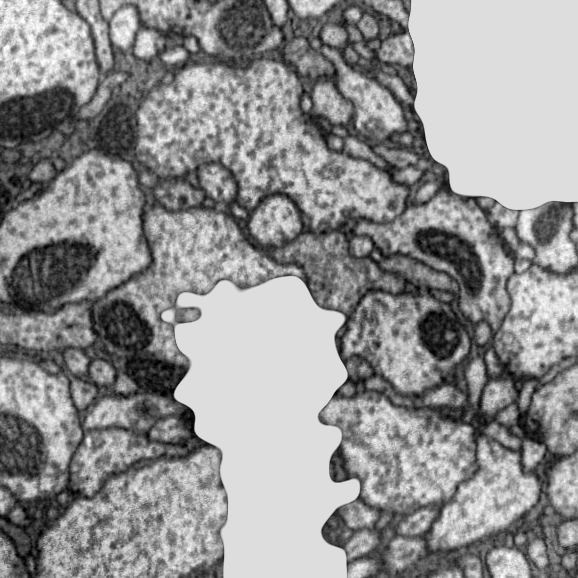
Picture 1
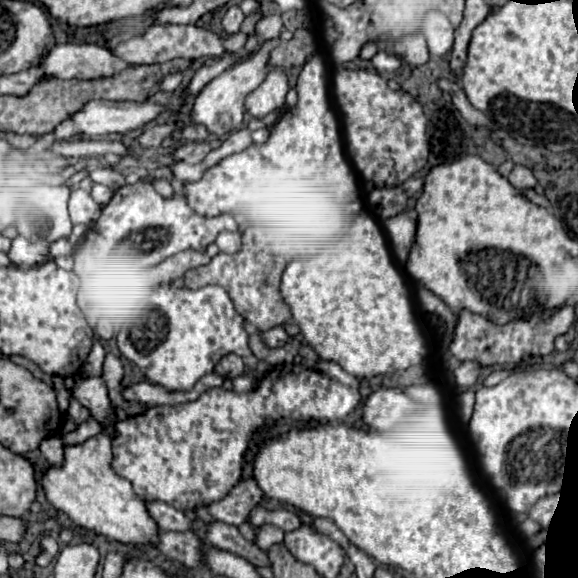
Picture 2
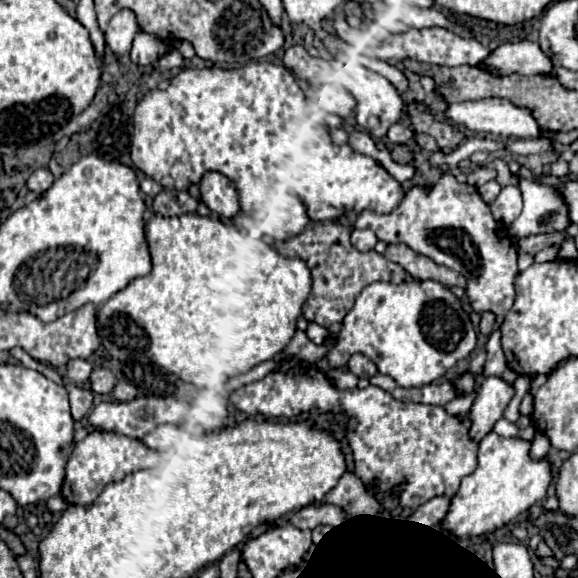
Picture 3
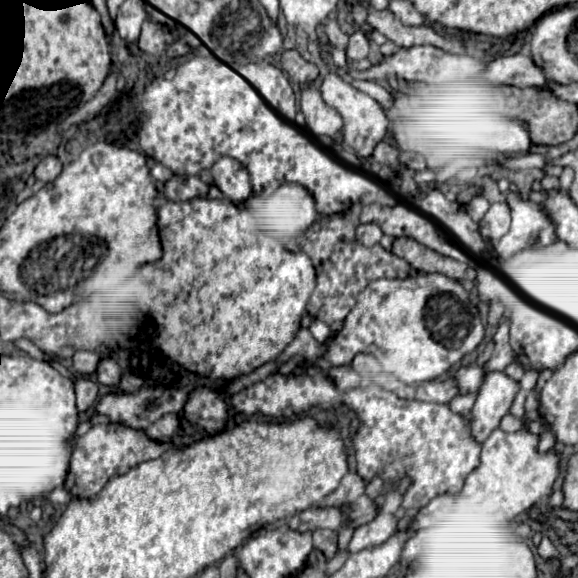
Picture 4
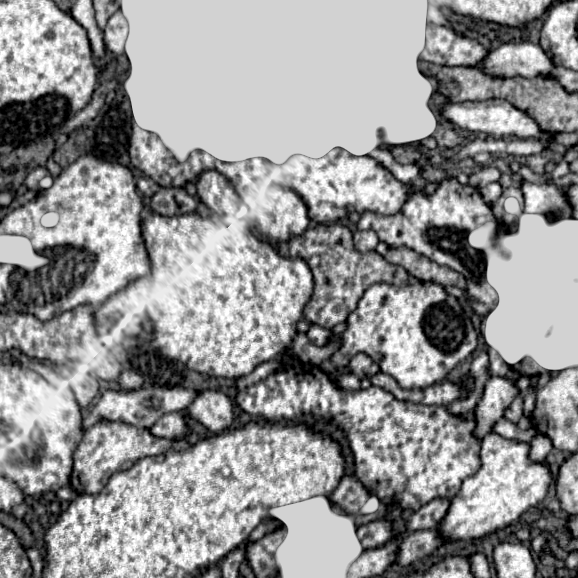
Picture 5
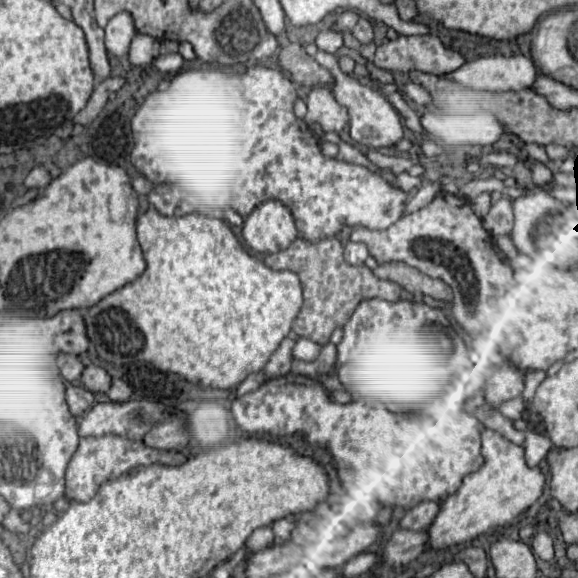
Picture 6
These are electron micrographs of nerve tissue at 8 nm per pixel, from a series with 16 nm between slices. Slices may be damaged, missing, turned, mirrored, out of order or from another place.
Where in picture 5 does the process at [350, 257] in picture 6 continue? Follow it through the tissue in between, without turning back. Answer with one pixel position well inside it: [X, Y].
[365, 242]

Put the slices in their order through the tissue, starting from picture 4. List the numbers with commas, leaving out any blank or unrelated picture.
4, 3, 5, 2, 1, 6

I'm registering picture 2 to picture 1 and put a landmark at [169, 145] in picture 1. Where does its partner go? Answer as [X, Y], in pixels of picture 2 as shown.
[392, 151]

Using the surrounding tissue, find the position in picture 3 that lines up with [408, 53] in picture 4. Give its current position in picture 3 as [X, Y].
[419, 35]

